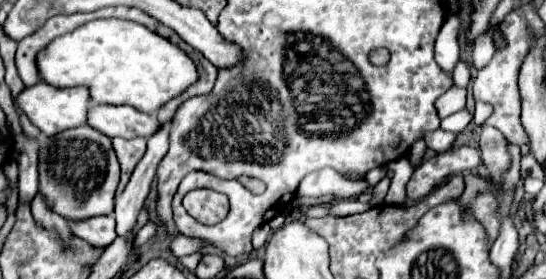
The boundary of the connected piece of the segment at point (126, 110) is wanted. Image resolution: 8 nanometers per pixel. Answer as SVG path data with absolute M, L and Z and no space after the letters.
M95 104L95 106L91 106L91 110L87 114L87 126L99 130L101 134L105 134L109 138L115 138L115 136L149 138L151 134L157 132L159 120L135 110L133 106Z

